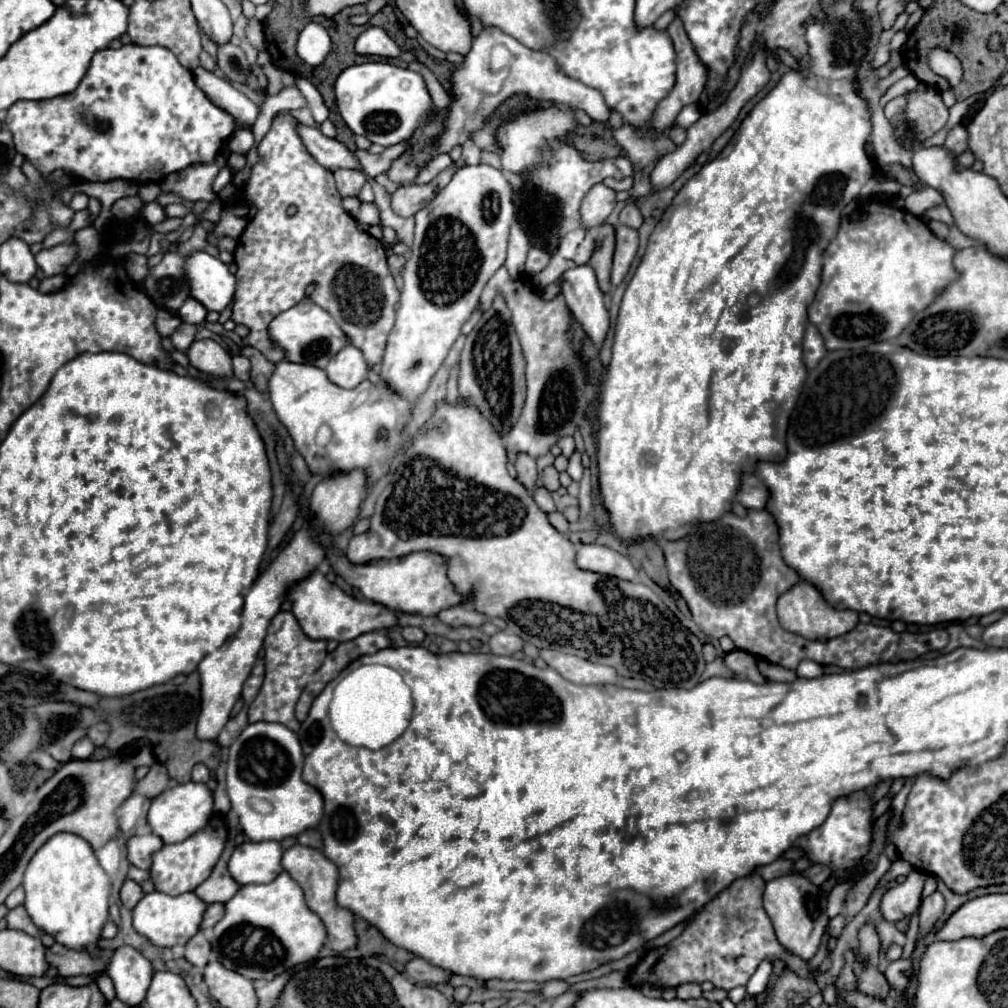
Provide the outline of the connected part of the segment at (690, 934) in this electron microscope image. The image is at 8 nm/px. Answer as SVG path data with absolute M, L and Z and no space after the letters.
M751 874L735 880L725 892L703 906L703 910L697 912L681 936L657 950L659 962L655 960L655 964L651 964L651 982L661 984L663 988L677 988L685 982L701 984L709 980L717 988L731 990L735 986L747 984L759 962L765 958L771 962L781 958L799 976L811 978L813 972L807 970L807 964L779 944L773 924L763 910L763 888L765 880L757 874Z

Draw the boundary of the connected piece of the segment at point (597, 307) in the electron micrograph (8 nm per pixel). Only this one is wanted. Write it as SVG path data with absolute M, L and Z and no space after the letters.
M583 264L567 270L563 274L563 296L587 336L601 348L609 330L609 312L603 304L603 292L597 286L593 268Z

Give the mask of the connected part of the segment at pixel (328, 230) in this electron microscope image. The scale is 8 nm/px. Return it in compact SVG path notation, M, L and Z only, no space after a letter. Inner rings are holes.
M291 114L275 116L271 130L265 134L257 148L259 162L253 166L251 176L241 190L241 200L255 208L255 216L239 236L235 248L237 288L231 320L245 324L251 330L245 338L245 344L263 352L267 360L279 362L285 358L285 352L277 348L269 338L269 324L277 314L299 304L305 298L305 288L309 284L317 284L311 300L337 320L337 324L349 336L349 342L363 352L365 362L373 368L381 362L387 336L395 324L395 302L399 302L399 290L395 286L393 274L389 272L383 244L367 232L361 232L355 218L341 208L341 196L335 188L333 172L323 168L305 150L299 134L295 132L297 124L299 122ZM289 208L295 210L293 216L289 214Z

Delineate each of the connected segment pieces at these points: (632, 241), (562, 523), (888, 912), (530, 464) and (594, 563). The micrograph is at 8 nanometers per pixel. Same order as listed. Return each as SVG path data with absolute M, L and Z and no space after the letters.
M617 226L615 232L617 232L617 248L615 248L615 256L613 256L611 284L619 286L637 254L639 238L637 238L637 230L627 228L627 226Z
M561 512L549 514L549 522L551 522L551 526L553 526L553 528L557 528L559 532L563 532L563 534L567 534L567 532L569 532L569 522L567 522L567 518L565 518Z
M913 870L903 884L895 884L883 894L881 914L889 922L899 922L907 916L913 916L921 906L921 892L927 874Z
M521 452L517 458L515 458L515 468L517 468L517 474L519 474L519 482L525 486L525 488L533 488L535 486L535 480L537 480L537 468L535 468L535 458L527 456L525 452Z
M585 544L577 550L577 566L583 570L615 576L621 580L635 580L637 566L631 558L619 554L613 548L599 546L599 544Z

